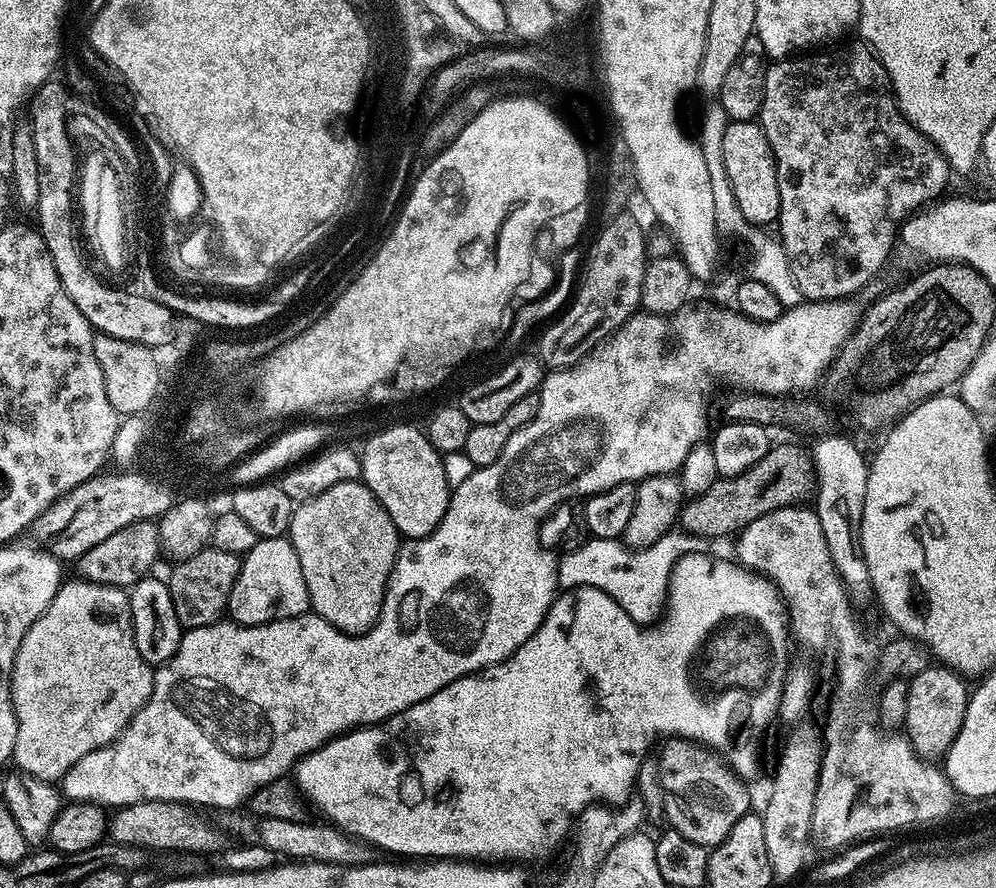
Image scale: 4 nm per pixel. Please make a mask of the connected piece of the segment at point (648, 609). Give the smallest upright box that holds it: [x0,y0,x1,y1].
[558,530,714,626]

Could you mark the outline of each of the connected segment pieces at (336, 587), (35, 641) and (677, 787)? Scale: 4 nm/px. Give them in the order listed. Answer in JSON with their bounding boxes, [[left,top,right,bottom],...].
[[287,480,402,636],[12,579,154,782],[658,738,752,850]]

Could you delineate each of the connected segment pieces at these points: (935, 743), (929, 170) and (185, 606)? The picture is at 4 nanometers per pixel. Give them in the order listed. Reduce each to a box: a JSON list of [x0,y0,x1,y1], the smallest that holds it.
[[902,666,970,758],[758,46,950,302],[166,546,241,629]]

